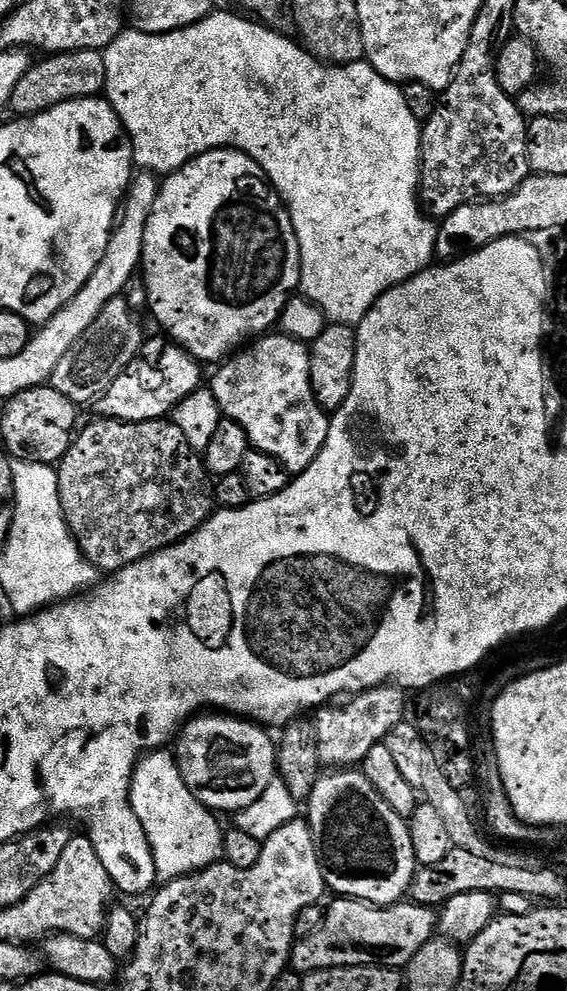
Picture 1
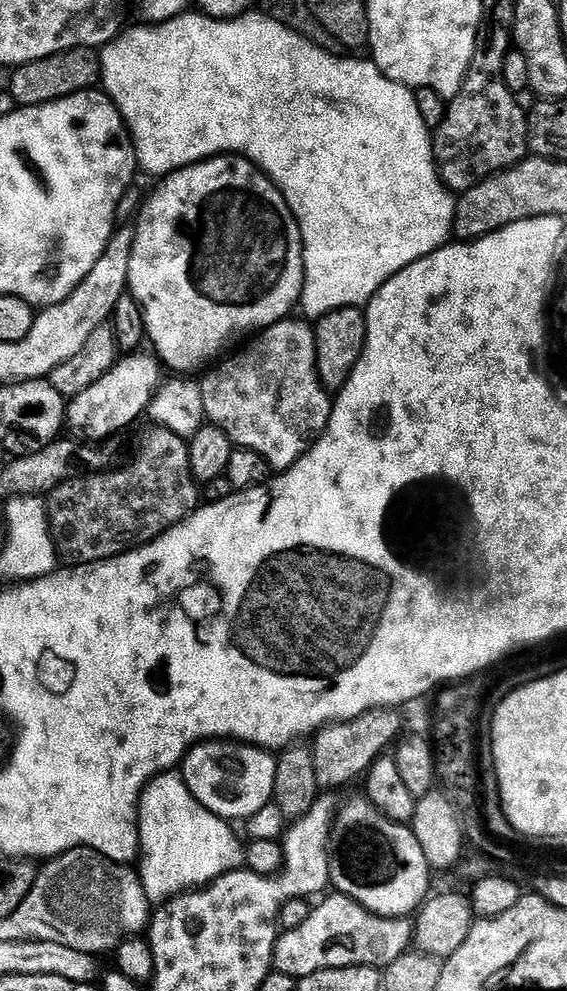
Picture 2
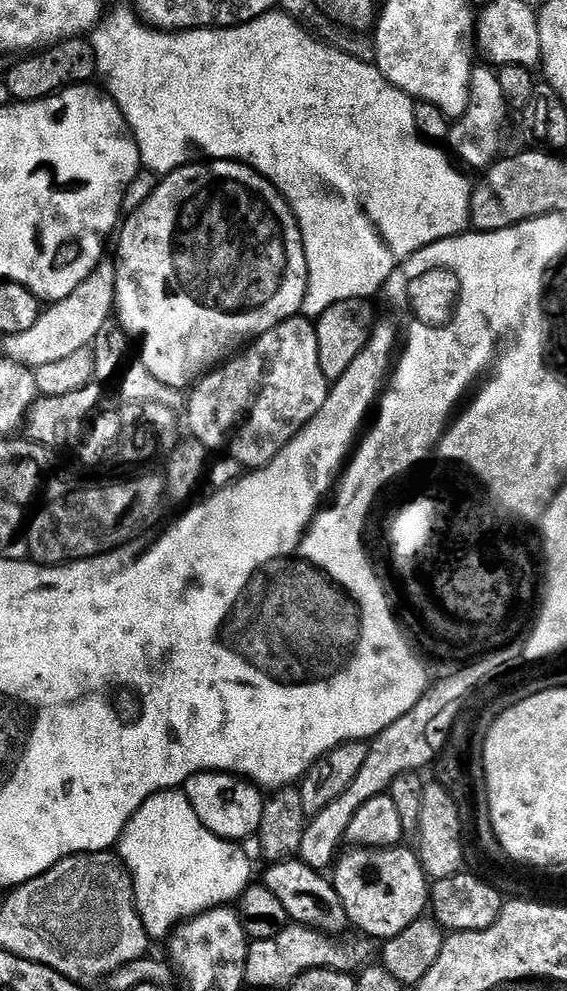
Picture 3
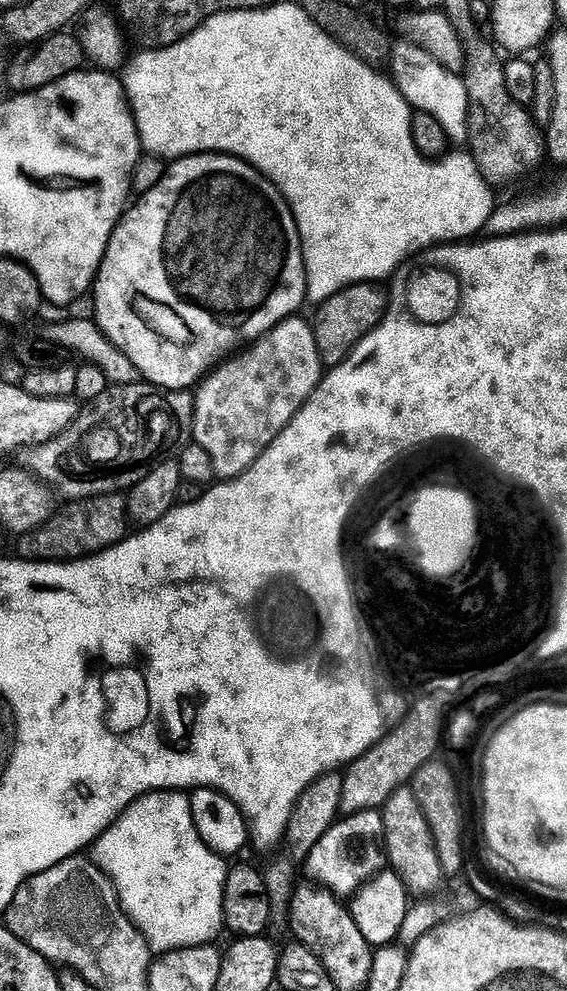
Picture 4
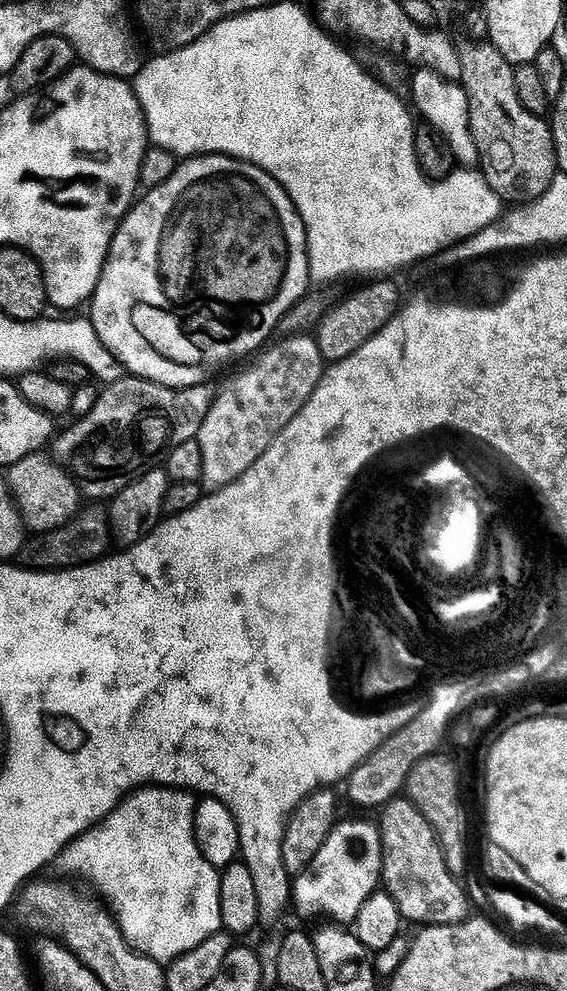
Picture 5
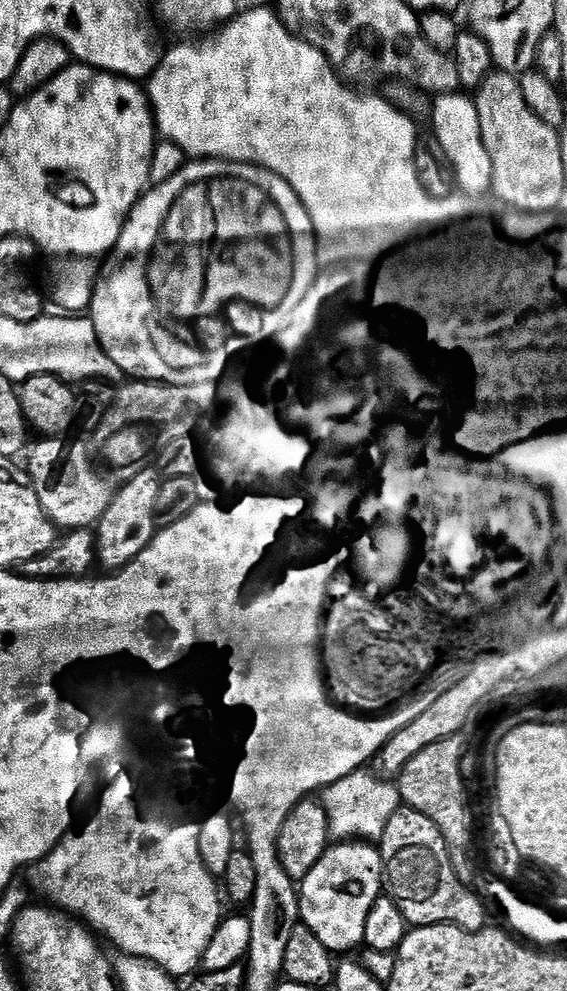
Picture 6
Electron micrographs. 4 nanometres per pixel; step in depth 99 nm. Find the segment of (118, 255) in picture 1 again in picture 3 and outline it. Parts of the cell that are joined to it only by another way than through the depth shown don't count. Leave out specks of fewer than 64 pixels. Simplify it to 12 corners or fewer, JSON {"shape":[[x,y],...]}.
{"shape":[[104,262],[28,333],[27,368],[89,347],[113,319],[116,274]]}

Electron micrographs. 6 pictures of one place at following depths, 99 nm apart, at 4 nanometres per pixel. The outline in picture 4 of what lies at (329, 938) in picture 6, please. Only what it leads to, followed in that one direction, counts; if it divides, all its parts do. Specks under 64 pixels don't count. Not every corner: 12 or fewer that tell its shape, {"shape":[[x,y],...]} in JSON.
{"shape":[[344,816],[306,858],[341,898],[385,871],[384,817]]}

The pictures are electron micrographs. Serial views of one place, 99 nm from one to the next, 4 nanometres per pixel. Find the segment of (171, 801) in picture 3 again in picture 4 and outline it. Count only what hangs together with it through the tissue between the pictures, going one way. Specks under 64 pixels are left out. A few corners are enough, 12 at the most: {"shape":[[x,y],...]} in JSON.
{"shape":[[116,820],[91,859],[153,953],[225,931],[225,857],[120,860]]}

